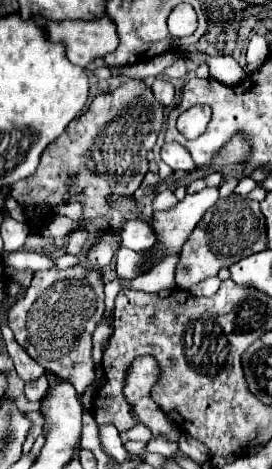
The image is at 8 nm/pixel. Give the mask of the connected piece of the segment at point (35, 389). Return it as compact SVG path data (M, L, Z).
M45 376L25 384L25 396L29 402L39 402L45 394L47 394L47 378Z

